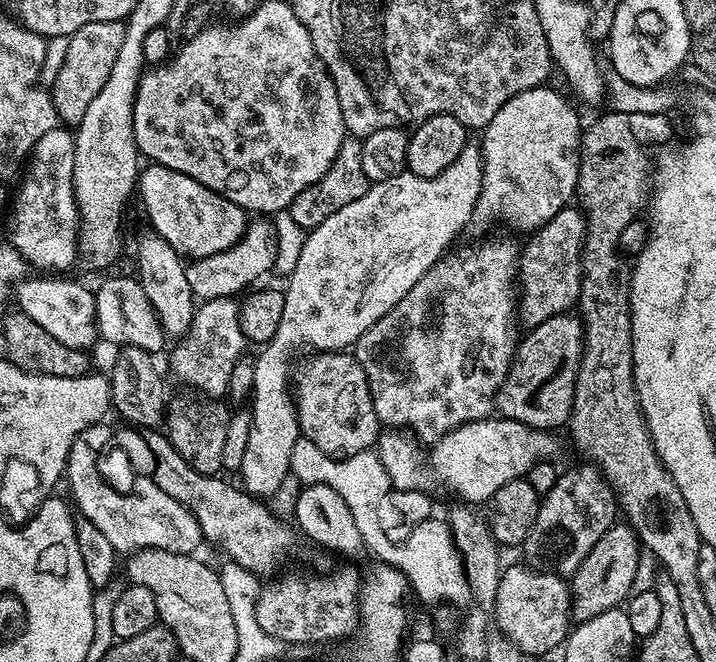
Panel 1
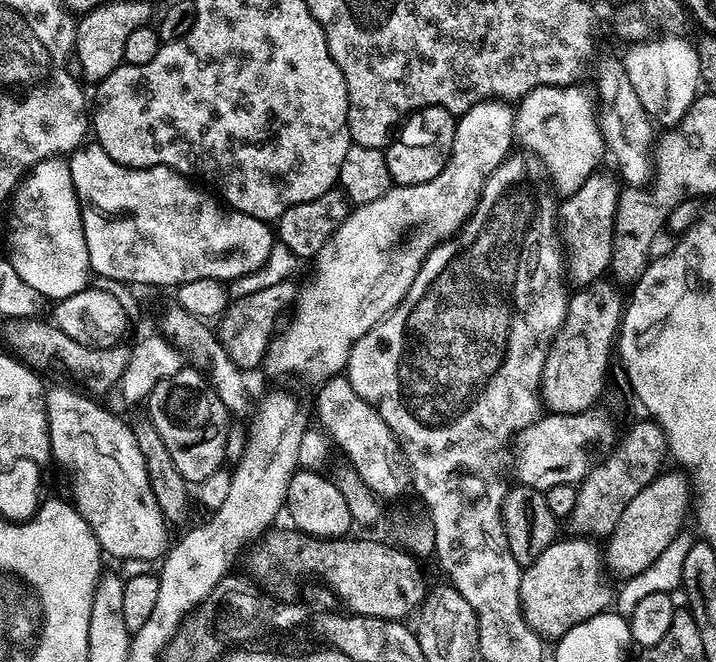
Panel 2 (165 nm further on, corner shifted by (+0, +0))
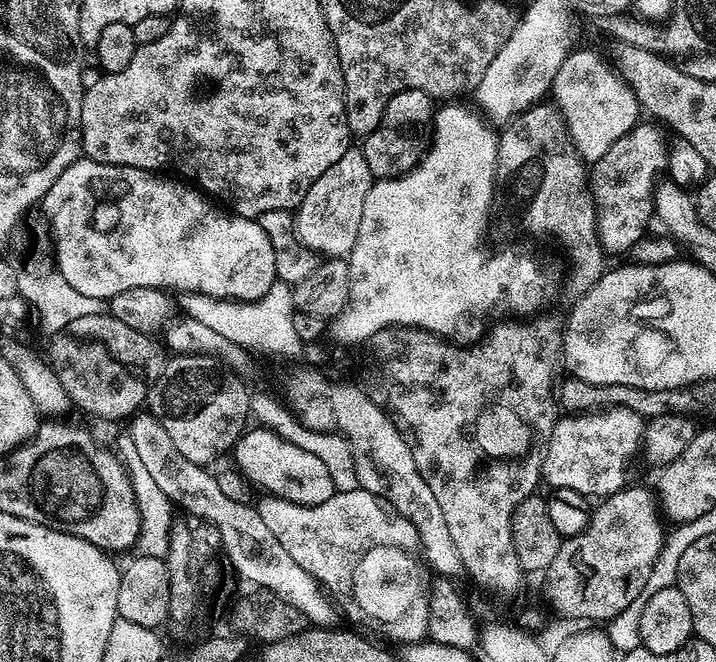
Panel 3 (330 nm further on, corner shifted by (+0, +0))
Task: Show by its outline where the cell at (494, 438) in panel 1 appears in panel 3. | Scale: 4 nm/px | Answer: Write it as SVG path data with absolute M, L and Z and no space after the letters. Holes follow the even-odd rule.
M611 407L605 408L599 411L587 411L583 414L564 414L557 419L554 430L550 434L548 439L548 445L544 451L544 470L542 473L542 480L545 485L549 484L549 489L555 490L561 488L562 490L574 490L577 494L585 498L591 498L591 496L596 496L595 498L603 498L606 496L612 496L618 491L621 491L625 487L626 481L624 479L628 476L628 463L632 460L632 455L639 453L642 448L642 441L644 438L644 426L646 420L640 417L634 411L626 408Z

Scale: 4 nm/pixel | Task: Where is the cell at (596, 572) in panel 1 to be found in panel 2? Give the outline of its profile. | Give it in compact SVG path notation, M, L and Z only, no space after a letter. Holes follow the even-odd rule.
M665 470L646 486L635 498L630 498L630 506L622 510L622 518L618 518L618 526L606 538L606 564L609 569L621 572L627 578L634 574L642 574L670 542L682 531L685 531L684 519L689 519L690 509L694 504L692 481L683 471Z

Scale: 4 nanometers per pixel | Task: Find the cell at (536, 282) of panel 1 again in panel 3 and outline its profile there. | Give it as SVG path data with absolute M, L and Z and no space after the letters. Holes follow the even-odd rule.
M639 123L623 135L622 138L602 154L590 168L590 187L592 201L596 207L596 237L605 253L624 252L631 253L634 242L638 242L649 231L648 223L653 223L653 192L656 188L658 177L667 169L670 151L664 145L661 132L650 124Z

